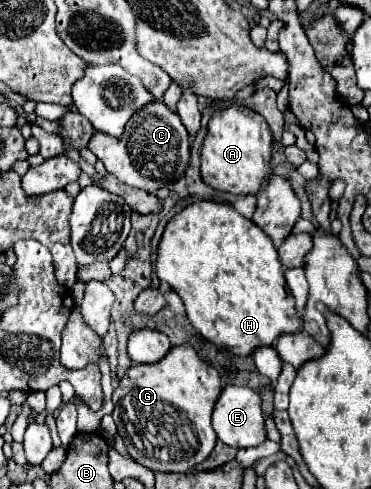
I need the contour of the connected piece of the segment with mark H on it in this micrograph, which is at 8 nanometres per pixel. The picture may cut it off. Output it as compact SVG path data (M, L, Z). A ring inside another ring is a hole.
M196 201L176 213L164 227L158 243L156 275L166 281L184 301L186 315L194 329L210 343L226 349L236 349L234 355L250 355L254 351L254 361L258 371L276 381L280 375L280 355L272 347L272 341L282 333L294 333L300 327L300 317L294 309L294 297L284 281L284 271L278 261L278 251L270 237L258 229L250 219L240 215L228 203L216 201Z

